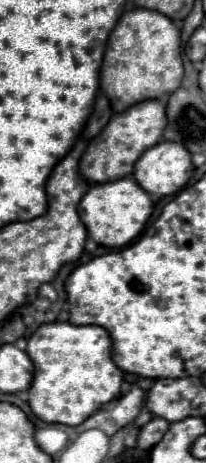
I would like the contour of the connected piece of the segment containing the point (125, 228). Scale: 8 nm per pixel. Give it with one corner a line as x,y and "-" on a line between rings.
124,177
118,181
92,185
86,191
86,195
82,197
82,201
78,205
78,213
80,213
82,223
86,225
88,235
96,243
118,249
118,247
128,245
142,233
148,217
152,215
152,201
150,201
150,195
146,191
142,191
142,187
138,187
138,183
134,179

